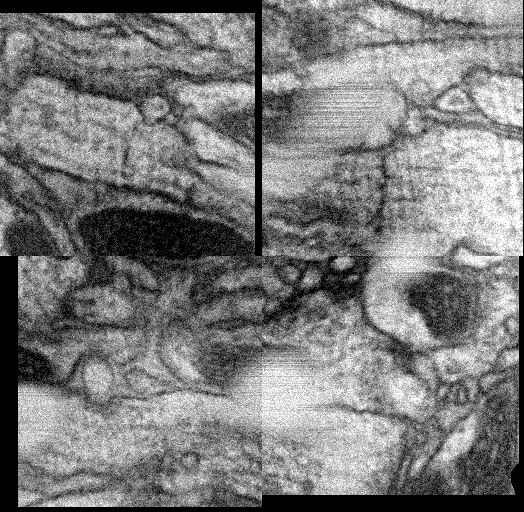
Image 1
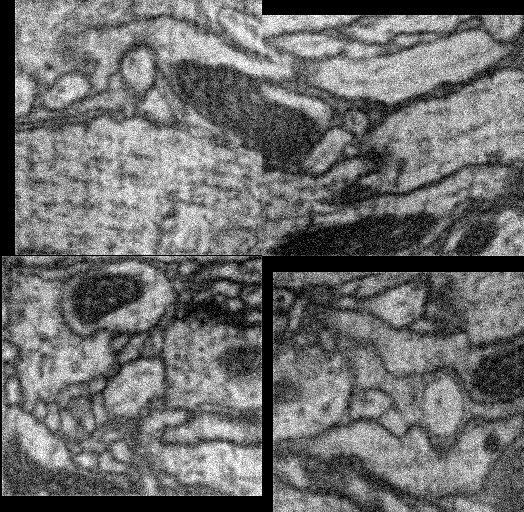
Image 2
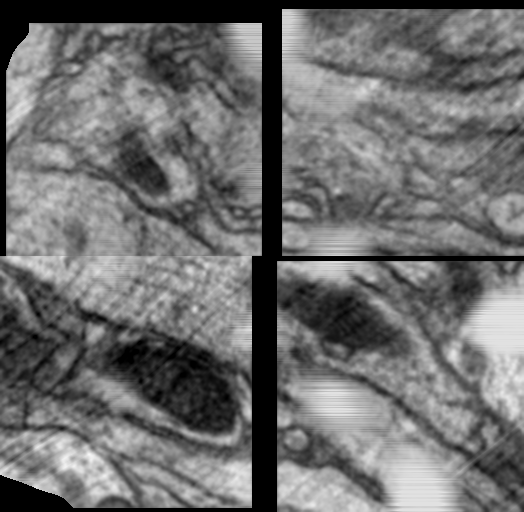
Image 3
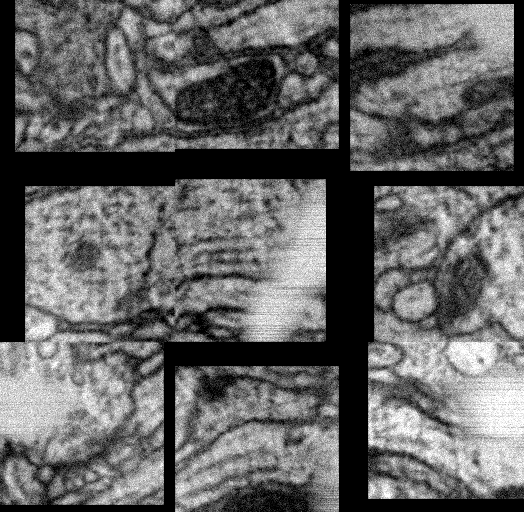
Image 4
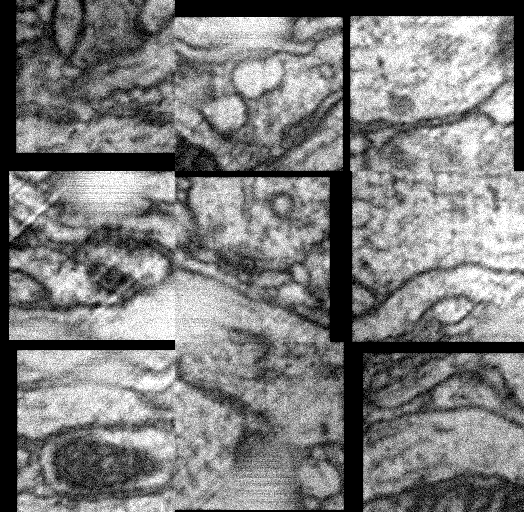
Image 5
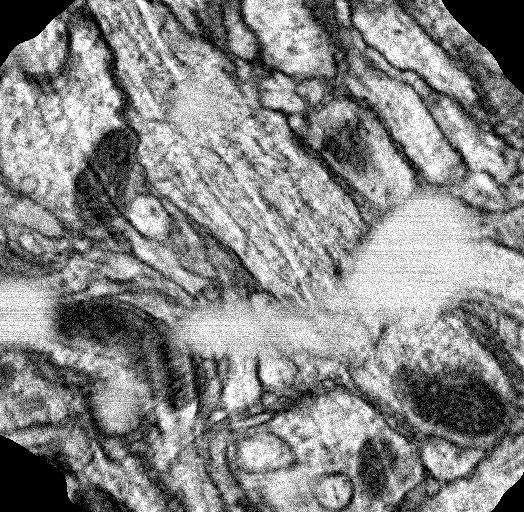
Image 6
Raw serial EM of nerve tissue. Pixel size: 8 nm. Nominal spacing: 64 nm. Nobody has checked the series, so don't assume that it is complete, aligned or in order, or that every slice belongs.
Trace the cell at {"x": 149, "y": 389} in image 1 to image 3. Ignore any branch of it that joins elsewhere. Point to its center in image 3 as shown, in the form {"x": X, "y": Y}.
{"x": 419, "y": 184}

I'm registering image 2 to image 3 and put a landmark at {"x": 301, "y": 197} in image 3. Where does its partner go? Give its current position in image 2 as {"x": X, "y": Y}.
{"x": 255, "y": 309}

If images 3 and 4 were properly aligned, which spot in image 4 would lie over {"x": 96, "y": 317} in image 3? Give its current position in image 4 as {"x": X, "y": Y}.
{"x": 141, "y": 135}

